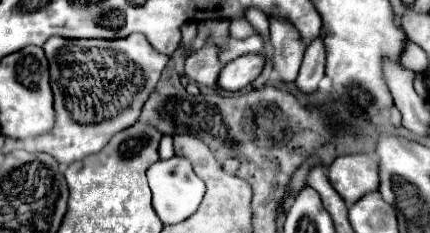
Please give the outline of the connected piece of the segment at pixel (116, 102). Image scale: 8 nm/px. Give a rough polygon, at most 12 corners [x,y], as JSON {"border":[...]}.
{"border":[[142,33],[50,37],[60,165],[134,125],[168,63]]}

